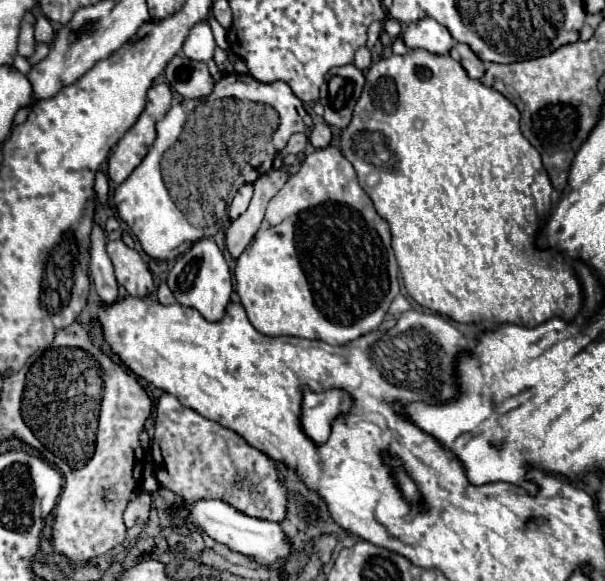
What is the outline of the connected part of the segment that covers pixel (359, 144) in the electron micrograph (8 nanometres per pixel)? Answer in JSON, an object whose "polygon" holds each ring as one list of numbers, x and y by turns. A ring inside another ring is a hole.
{"polygon":[[409,50,405,56,391,56,375,62,365,72,365,90,355,106,351,124,341,132,341,150,345,158,355,166,359,174,359,182,363,190,371,196,375,210,389,222,391,226,391,238,393,238,393,250,397,264,401,268,403,282,407,280,407,292,409,296,419,302,421,306,439,312,443,316,449,316,451,320,459,324,479,324,479,322,491,322,491,324,517,324,525,328,535,328,549,318,563,318,565,322,573,322,581,310,583,296,581,296,581,284,577,274,571,270,571,266,563,260,559,250,547,248,541,250,537,246,537,236,543,230,549,214,551,214,551,180,547,176,547,170,541,164,541,154,525,140,525,136,519,130,519,110,497,90,487,88,479,80,473,80,465,74,459,62,455,62,451,56,437,56,429,54,427,50],[371,172,379,174,379,182,375,186,369,186,365,180]]}

